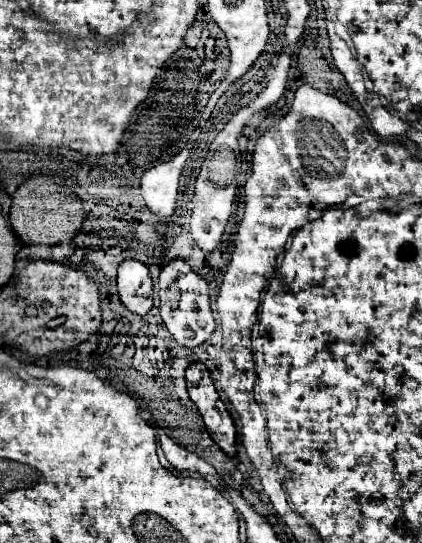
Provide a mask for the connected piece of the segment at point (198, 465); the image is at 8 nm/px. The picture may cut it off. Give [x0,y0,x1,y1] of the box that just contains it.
[163,441,215,477]

